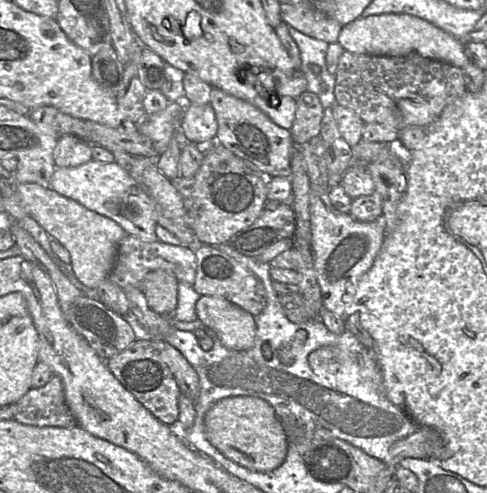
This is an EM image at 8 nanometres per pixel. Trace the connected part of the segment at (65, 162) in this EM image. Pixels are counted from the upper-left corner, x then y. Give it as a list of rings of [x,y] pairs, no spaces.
[[[63,135],[54,149],[56,167],[77,167],[92,160],[91,145],[75,135]]]

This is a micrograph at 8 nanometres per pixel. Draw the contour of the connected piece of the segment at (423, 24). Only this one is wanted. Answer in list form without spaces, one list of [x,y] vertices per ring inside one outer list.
[[[385,13],[360,17],[342,26],[337,42],[347,52],[355,54],[401,57],[416,53],[459,68],[470,62],[465,52],[465,43],[468,42],[463,42],[430,22],[409,14]]]

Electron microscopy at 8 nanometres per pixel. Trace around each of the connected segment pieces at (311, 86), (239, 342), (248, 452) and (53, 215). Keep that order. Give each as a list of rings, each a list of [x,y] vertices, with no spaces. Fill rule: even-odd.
[[[288,26],[291,37],[296,42],[301,59],[300,70],[307,81],[307,90],[316,94],[324,109],[333,107],[336,103],[334,96],[335,74],[330,74],[326,66],[326,54],[329,43],[307,36],[297,29]],[[321,83],[325,90],[321,92]]]
[[[201,295],[195,305],[197,319],[211,329],[227,349],[241,351],[254,345],[254,316],[231,303],[212,295]]]
[[[233,396],[218,400],[204,417],[206,439],[225,457],[257,472],[270,472],[285,460],[288,439],[273,407],[253,396]]]
[[[16,182],[15,189],[28,214],[69,251],[76,278],[86,287],[96,289],[115,265],[119,245],[127,234],[124,229],[114,220],[60,195],[51,187]]]

